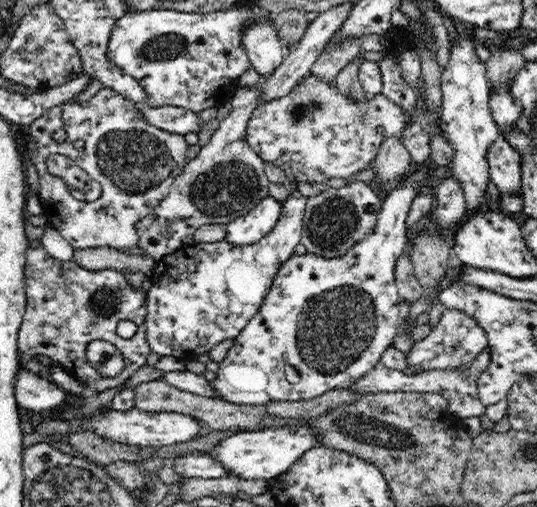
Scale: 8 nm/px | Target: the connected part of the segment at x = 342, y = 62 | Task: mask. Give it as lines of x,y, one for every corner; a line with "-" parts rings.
360,37
348,38
335,48
330,46
330,42
328,42
310,72
320,78
320,81
335,86
338,72
359,56
358,51
360,51
361,43
362,38

